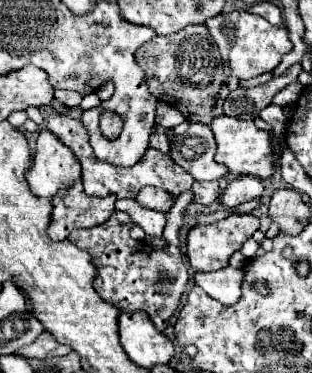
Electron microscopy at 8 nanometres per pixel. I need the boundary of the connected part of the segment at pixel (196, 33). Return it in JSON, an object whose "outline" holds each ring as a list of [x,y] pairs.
{"outline":[[[186,26],[174,36],[154,36],[136,50],[136,62],[146,72],[150,94],[182,112],[188,122],[210,124],[222,114],[226,96],[238,88],[238,78],[224,74],[224,64],[218,46],[210,42],[206,26]]]}

